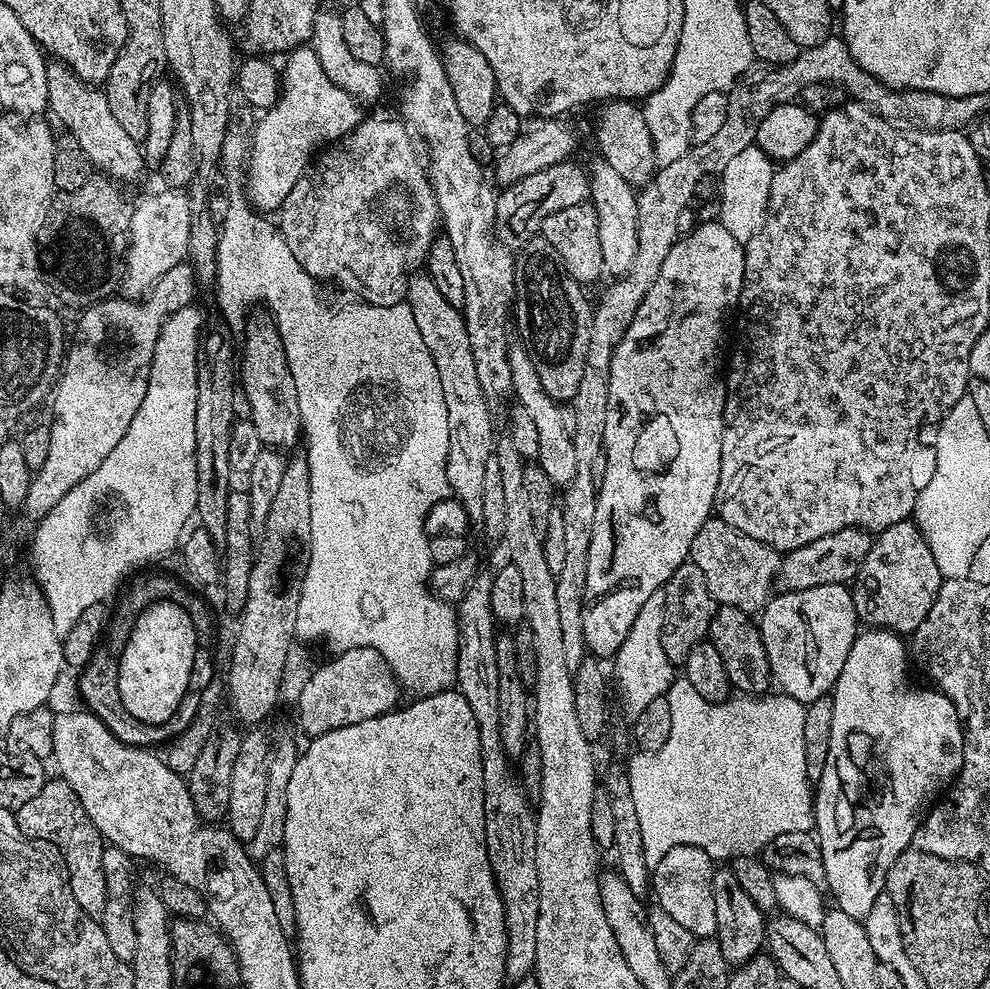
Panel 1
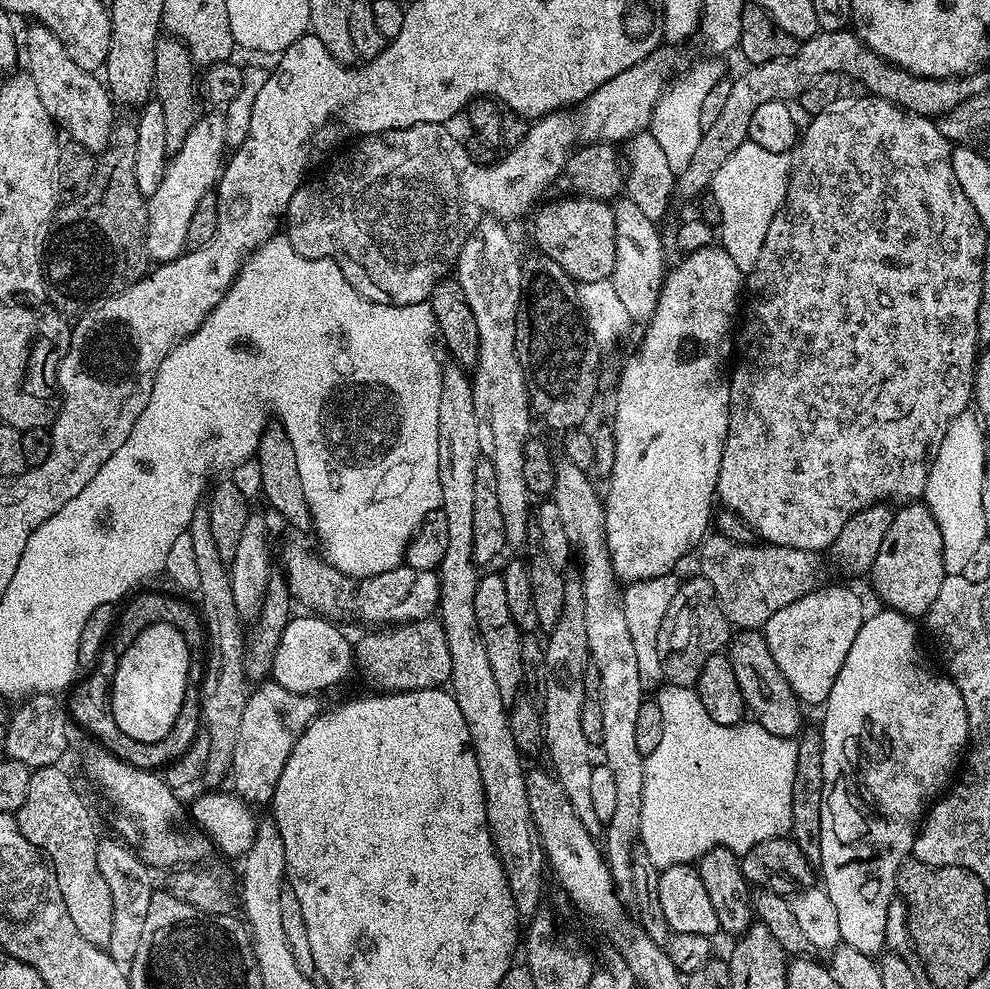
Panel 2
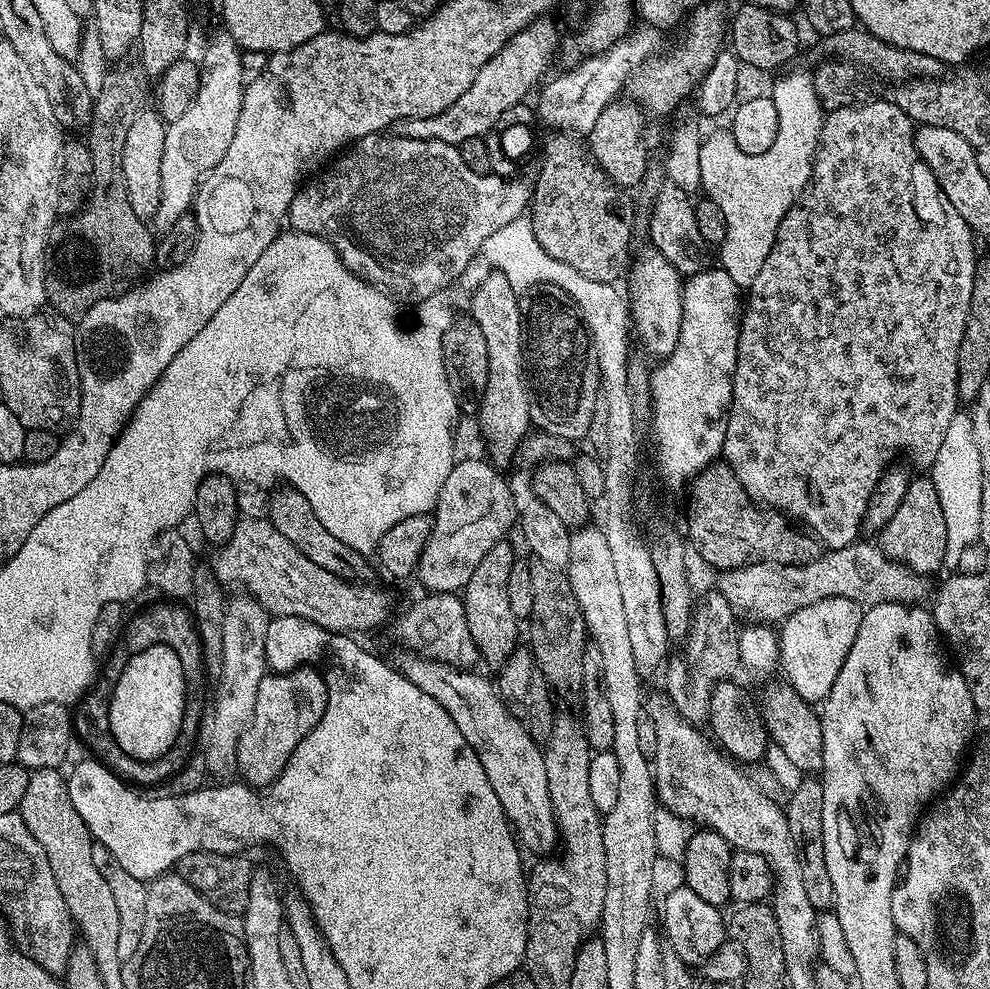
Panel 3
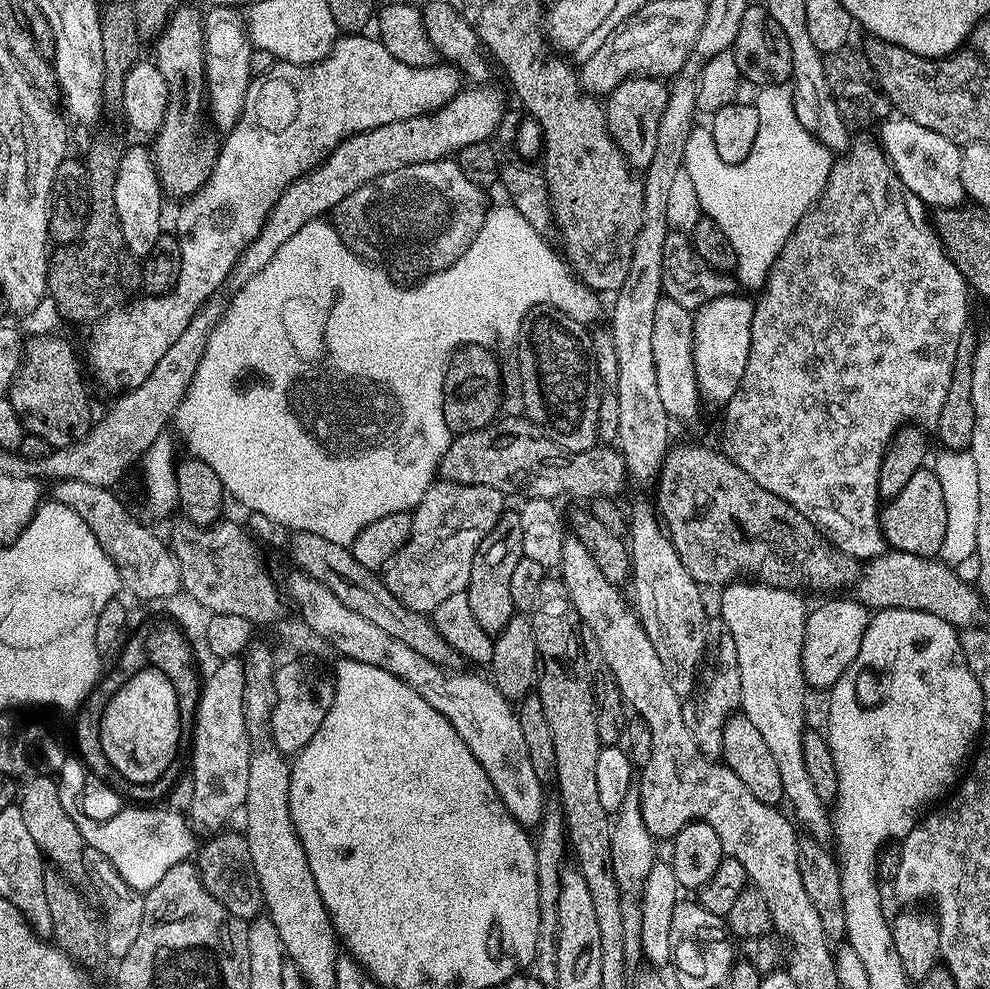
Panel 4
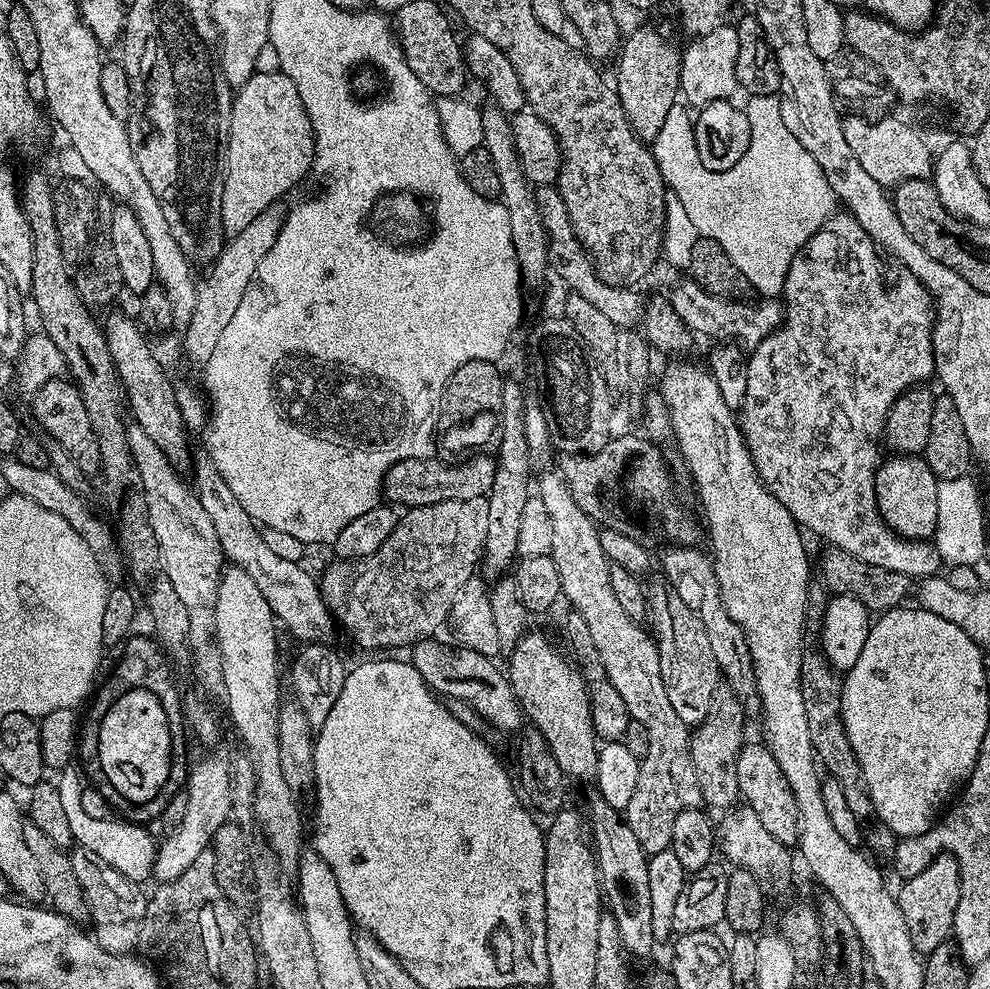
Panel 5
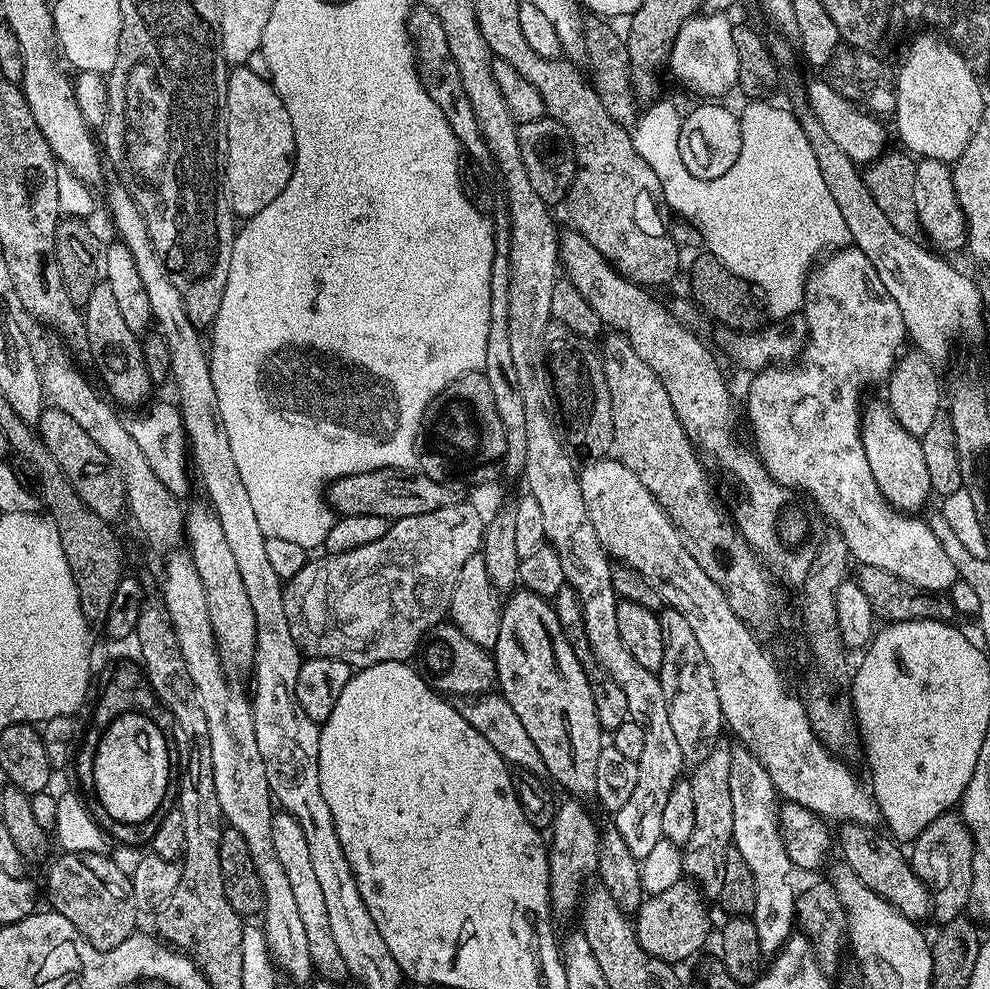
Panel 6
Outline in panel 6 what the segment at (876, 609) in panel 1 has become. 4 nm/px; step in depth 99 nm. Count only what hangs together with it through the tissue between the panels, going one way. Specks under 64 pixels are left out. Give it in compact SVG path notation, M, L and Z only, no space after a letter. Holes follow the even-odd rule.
M884 398L872 400L869 404L867 401L863 405L860 414L860 437L862 438L862 450L866 450L866 462L870 465L870 474L874 474L874 482L880 493L886 498L888 505L895 508L897 512L919 513L919 508L927 502L928 496L933 495L930 486L930 474L926 471L926 458L922 454L920 437L914 434L906 434L906 430L902 430L902 426L898 426L887 399Z

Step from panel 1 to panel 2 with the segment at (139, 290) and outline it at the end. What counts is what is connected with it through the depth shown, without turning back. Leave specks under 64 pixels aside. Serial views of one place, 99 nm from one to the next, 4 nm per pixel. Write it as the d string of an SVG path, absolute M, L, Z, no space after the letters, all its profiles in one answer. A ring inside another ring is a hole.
M218 111L209 116L201 115L186 134L186 140L177 152L171 153L164 170L162 186L147 197L148 225L144 231L144 251L152 262L177 260L186 251L184 243L192 228L192 219L204 200L204 195L215 189L226 163L226 126L223 115Z

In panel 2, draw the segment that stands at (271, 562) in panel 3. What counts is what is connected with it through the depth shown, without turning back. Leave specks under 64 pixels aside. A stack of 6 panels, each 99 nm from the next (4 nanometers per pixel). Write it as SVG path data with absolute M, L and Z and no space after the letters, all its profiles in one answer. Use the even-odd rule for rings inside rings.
M292 550L284 558L283 571L288 581L288 591L295 601L311 610L313 613L338 620L340 616L350 616L358 612L359 616L368 622L382 622L381 624L401 624L410 620L424 620L433 617L439 609L440 577L437 571L418 570L407 564L401 564L392 571L363 577L358 583L353 577L342 574L338 569L319 555L312 556L306 550Z

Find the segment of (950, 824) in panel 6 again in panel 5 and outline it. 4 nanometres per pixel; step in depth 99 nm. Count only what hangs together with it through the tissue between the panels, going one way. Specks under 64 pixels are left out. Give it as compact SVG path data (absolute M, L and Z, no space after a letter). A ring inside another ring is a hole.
M941 854L935 856L920 873L907 877L901 884L904 885L900 892L895 893L896 905L898 910L902 910L914 950L927 958L952 936L954 910L958 910L960 897L960 867L953 856Z

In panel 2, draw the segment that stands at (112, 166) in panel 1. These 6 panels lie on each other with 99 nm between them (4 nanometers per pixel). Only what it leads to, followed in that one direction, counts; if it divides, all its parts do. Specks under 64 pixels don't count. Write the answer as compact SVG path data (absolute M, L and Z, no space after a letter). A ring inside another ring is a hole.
M35 22L27 25L24 36L22 32L22 60L28 63L26 75L34 82L34 90L38 90L38 98L42 98L42 106L46 106L46 114L56 121L61 129L69 132L71 139L96 154L108 147L108 139L112 133L114 101L99 75L82 70L70 54L66 54L66 46L44 24Z

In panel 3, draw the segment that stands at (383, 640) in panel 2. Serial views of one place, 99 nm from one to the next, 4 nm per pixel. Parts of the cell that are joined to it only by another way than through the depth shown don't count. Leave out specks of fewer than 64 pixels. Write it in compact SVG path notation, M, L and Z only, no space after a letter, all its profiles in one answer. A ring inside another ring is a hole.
M428 592L416 600L400 616L396 636L412 654L422 654L428 660L437 660L452 668L475 669L481 663L480 651L466 626L464 601L455 592Z

